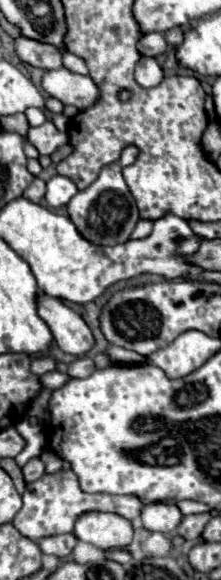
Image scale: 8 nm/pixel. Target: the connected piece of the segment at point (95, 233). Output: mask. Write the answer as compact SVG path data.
M110 164L104 166L104 170L100 172L98 180L94 184L90 184L86 190L80 190L72 202L68 202L68 212L70 212L70 220L76 224L76 228L80 230L80 234L84 234L84 238L88 238L90 242L96 244L122 244L130 238L140 214L136 208L136 202L122 178L122 166L120 164Z

